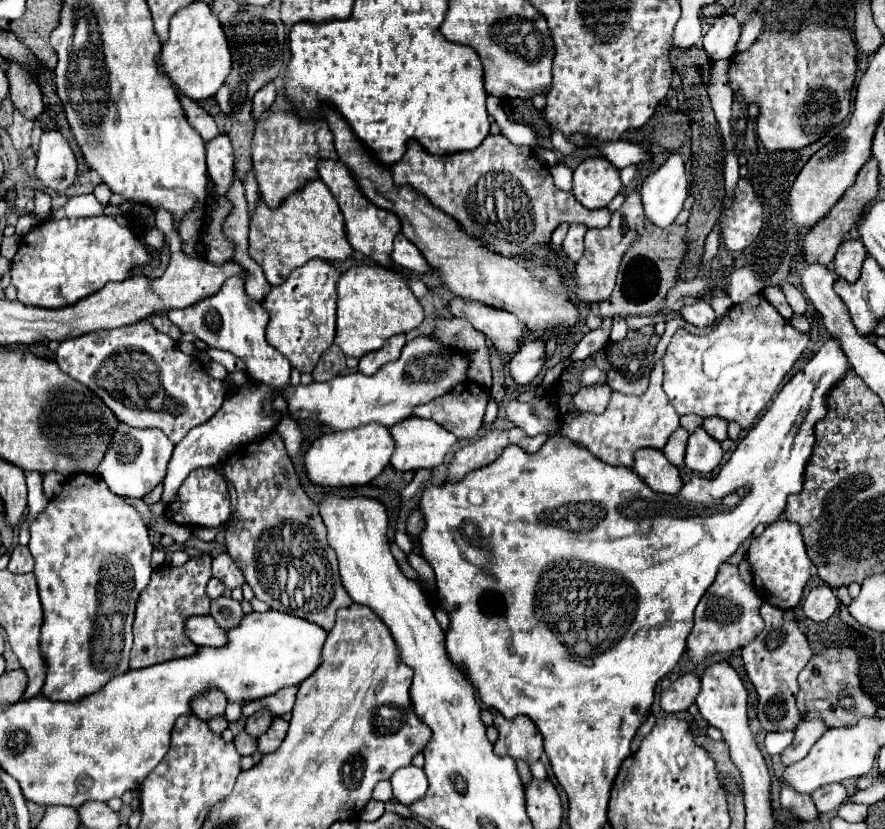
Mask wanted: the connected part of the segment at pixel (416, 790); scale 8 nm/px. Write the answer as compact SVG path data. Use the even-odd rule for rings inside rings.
M404 766L398 768L392 776L390 776L390 784L392 784L392 792L398 798L398 802L402 802L404 806L412 804L414 800L422 798L426 794L428 788L428 780L422 768L416 766Z

